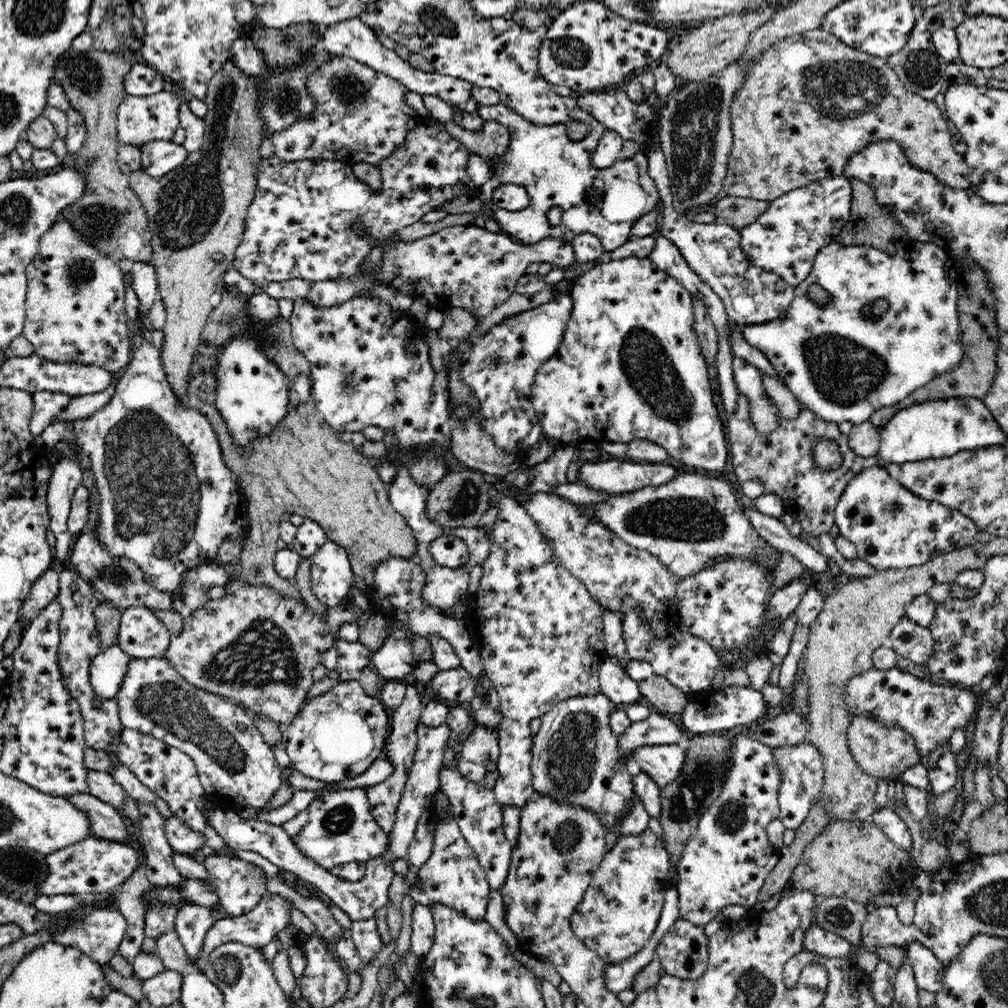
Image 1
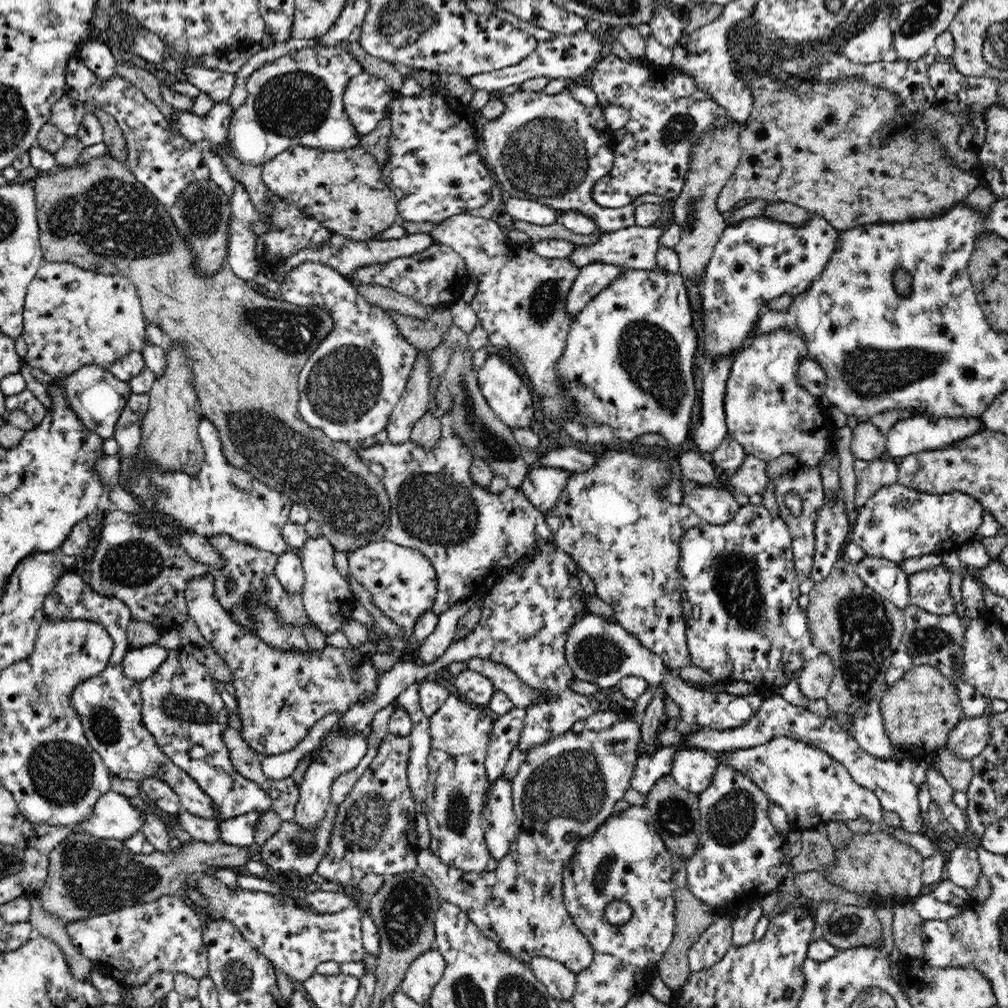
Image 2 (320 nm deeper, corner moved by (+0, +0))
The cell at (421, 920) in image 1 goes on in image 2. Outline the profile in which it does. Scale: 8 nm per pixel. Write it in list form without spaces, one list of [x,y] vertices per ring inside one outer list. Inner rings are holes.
[[[432,946],[424,954],[414,959],[408,968],[404,980],[400,982],[403,994],[406,994],[417,1004],[430,1004],[433,990],[445,971],[445,960],[436,948]]]

